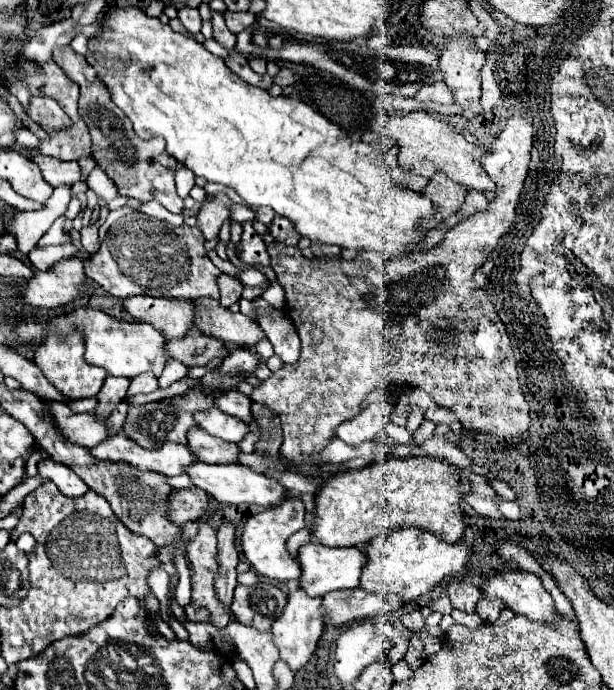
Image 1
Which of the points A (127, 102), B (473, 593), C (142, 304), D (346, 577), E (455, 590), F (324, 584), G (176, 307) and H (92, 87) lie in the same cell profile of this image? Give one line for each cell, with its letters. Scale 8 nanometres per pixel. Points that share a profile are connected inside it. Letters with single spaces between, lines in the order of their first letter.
A
B E
C G
D F
H

